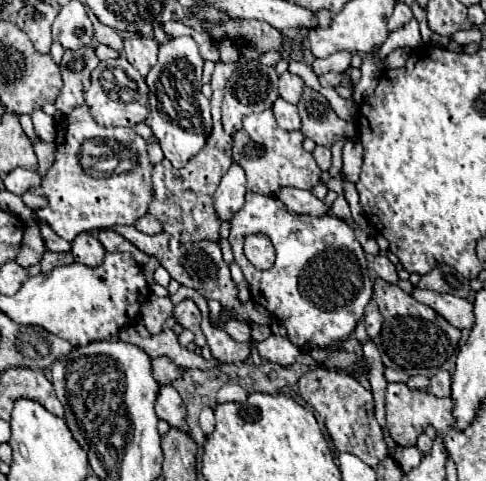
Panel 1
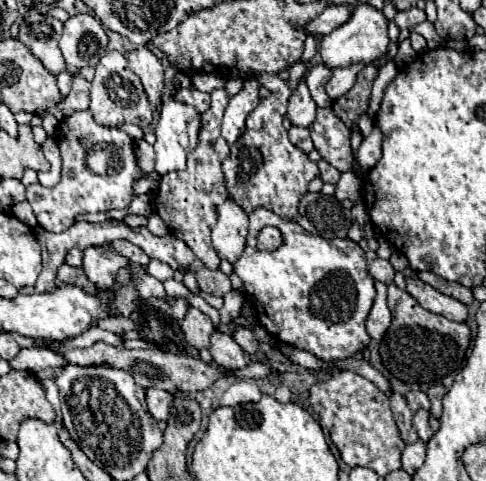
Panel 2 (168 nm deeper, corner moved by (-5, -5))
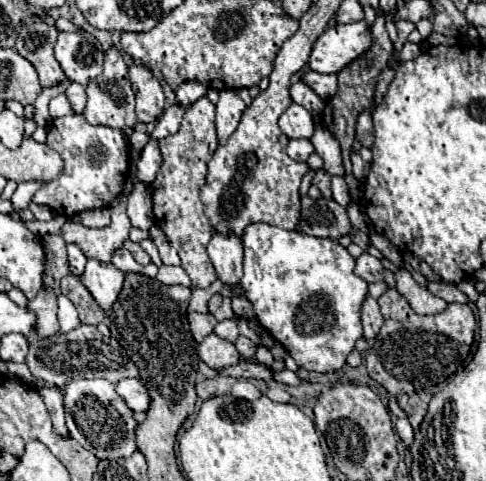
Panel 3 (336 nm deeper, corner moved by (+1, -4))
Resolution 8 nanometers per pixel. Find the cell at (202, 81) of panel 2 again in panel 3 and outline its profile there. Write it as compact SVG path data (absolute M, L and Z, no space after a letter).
M184 82L178 90L176 90L176 102L182 104L194 104L198 98L206 96L208 86L202 82Z

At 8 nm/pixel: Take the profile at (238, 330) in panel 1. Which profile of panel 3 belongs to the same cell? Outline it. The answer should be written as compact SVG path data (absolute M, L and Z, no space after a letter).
M238 336L236 342L234 342L234 346L238 348L238 352L240 352L244 358L252 358L252 356L256 354L256 344L254 344L250 338L246 338L246 336Z

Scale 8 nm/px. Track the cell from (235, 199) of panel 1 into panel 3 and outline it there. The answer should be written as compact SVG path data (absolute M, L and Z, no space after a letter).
M214 232L208 242L208 256L224 284L238 284L242 278L242 240L234 232Z

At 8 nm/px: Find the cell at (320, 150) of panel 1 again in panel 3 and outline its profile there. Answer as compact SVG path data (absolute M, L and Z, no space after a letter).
M324 168L316 170L316 174L314 174L314 178L312 178L312 184L320 188L320 192L322 192L324 198L332 198L332 192L330 192L330 178L332 178L332 176L330 176Z

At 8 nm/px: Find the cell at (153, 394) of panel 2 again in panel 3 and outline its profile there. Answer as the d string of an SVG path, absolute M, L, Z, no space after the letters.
M126 378L116 384L118 394L134 412L146 412L150 408L150 394L140 378Z

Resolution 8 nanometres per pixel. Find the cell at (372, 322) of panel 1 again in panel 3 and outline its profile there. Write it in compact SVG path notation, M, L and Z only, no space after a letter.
M366 296L362 304L362 326L364 326L364 338L374 338L382 326L384 318L380 314L380 306L372 296Z

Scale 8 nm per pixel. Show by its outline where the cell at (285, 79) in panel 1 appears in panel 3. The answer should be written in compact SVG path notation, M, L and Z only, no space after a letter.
M292 102L280 116L280 130L288 138L310 138L314 130L312 114L304 106Z

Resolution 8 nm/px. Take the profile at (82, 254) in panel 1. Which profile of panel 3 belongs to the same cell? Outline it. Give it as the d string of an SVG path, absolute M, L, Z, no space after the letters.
M90 258L86 262L84 274L82 274L82 282L90 290L90 294L94 296L94 300L104 310L108 310L116 302L116 298L118 298L118 294L120 294L120 290L124 286L126 274L128 272L118 270L112 262L102 264L102 262Z

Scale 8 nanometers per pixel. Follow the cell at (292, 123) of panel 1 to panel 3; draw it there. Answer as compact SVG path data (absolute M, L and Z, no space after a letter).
M292 138L292 140L288 140L286 152L290 158L294 158L298 162L306 162L308 156L314 152L314 146L306 138Z

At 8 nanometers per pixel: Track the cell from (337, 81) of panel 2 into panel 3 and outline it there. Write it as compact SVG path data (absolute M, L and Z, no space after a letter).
M306 72L302 80L320 96L320 98L330 98L334 90L338 90L338 76L336 74L318 74L318 72Z

